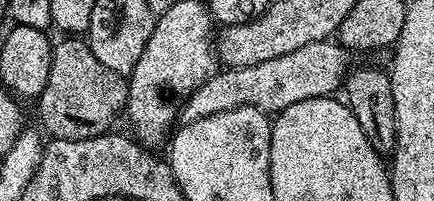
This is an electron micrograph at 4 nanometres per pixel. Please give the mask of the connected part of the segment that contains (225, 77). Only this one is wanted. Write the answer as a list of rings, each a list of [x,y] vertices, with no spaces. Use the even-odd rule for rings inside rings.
[[[322,40],[309,42],[293,54],[281,54],[281,58],[269,58],[269,62],[257,62],[257,66],[241,66],[216,71],[193,94],[187,97],[181,108],[183,124],[192,124],[195,120],[209,114],[221,114],[241,106],[253,106],[268,114],[278,114],[293,102],[305,102],[305,98],[329,96],[340,91],[349,71],[347,64],[348,49],[338,42]]]

